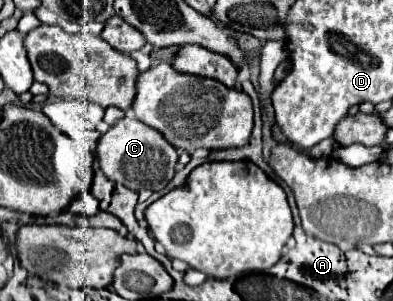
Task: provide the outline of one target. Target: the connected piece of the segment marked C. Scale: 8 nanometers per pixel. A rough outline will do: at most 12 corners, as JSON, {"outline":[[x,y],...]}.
{"outline":[[133,116],[97,142],[103,174],[161,190],[177,150]]}

